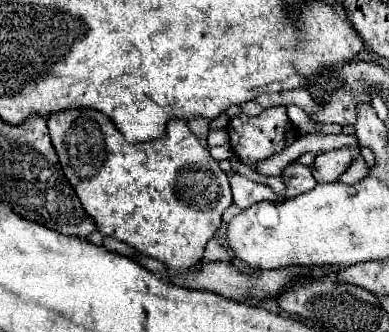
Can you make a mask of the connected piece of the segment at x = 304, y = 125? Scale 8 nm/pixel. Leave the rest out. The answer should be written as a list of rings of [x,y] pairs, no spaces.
[[[290,105],[288,107],[288,117],[292,119],[292,123],[298,127],[300,135],[306,135],[306,133],[324,133],[324,135],[330,135],[330,133],[340,133],[340,127],[338,125],[324,125],[324,123],[314,123],[300,107],[294,107]]]

